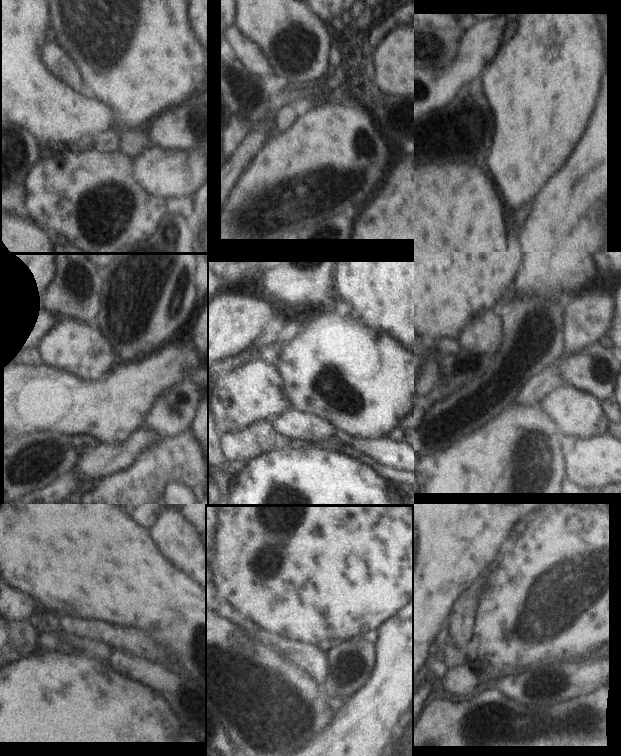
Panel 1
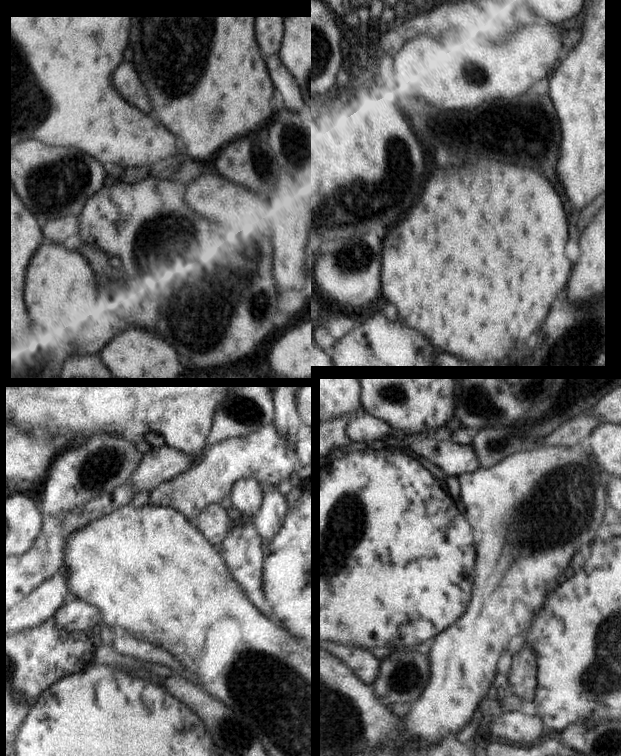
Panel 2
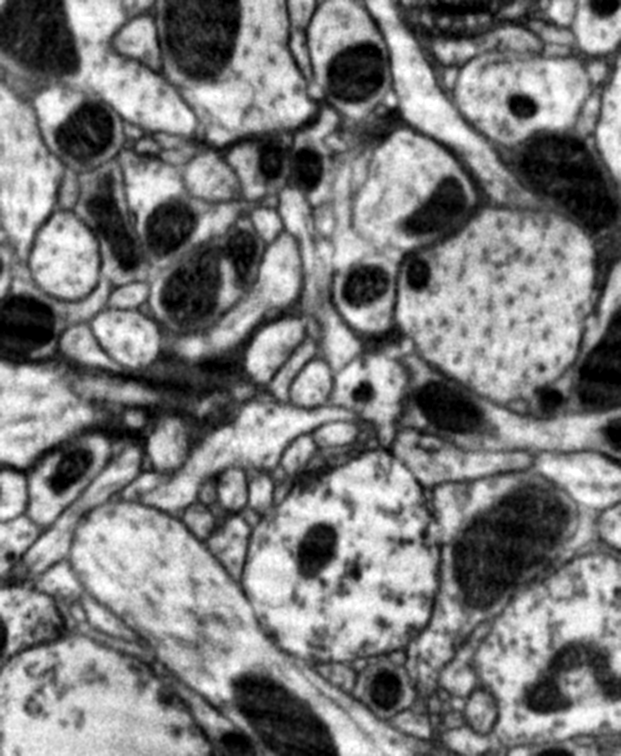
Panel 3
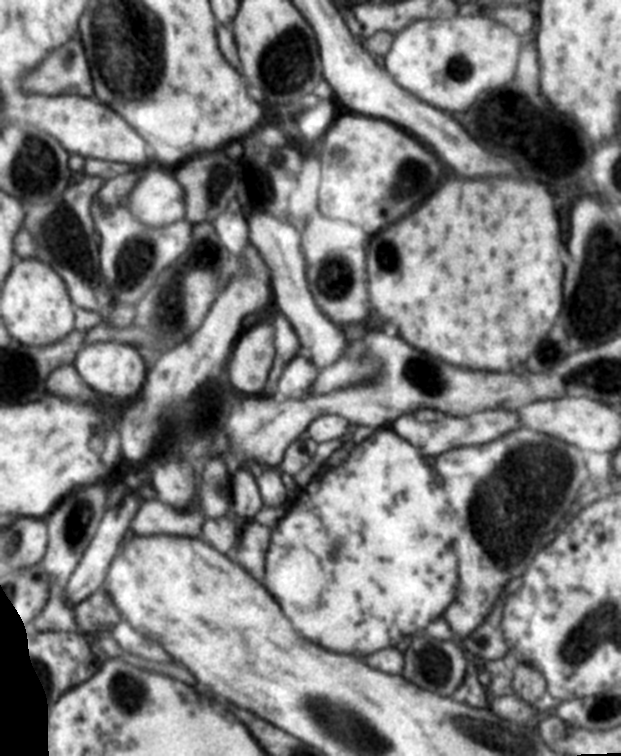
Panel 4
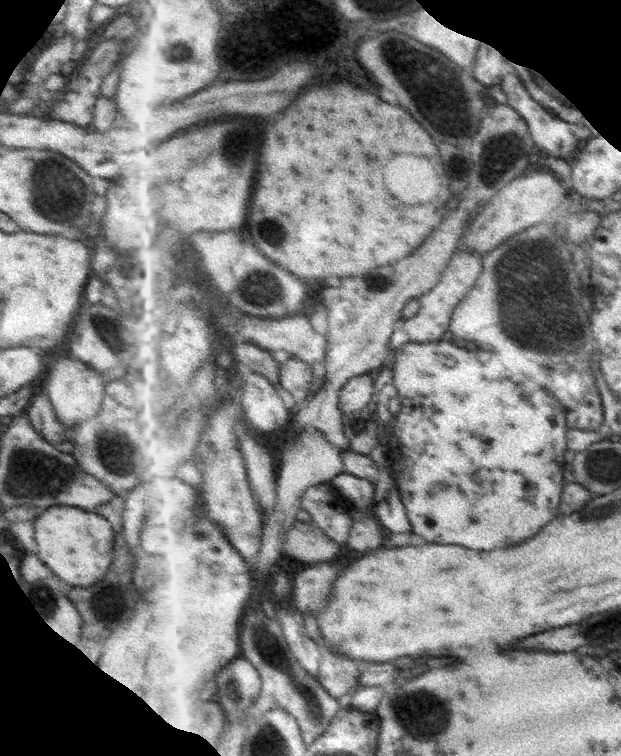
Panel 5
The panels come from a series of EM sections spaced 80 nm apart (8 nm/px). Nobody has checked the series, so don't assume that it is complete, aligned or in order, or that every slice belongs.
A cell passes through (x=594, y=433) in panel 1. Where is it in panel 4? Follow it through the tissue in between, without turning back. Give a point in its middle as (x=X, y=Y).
(x=593, y=425)

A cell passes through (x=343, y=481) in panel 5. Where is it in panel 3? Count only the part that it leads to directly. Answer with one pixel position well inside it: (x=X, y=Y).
(x=231, y=487)

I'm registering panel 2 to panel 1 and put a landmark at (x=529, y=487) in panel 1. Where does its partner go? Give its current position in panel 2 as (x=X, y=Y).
(x=572, y=522)

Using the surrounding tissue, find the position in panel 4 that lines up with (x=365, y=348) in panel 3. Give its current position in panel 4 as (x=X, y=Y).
(x=349, y=336)

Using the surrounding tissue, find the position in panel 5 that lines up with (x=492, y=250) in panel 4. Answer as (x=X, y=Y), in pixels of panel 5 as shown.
(x=337, y=148)

